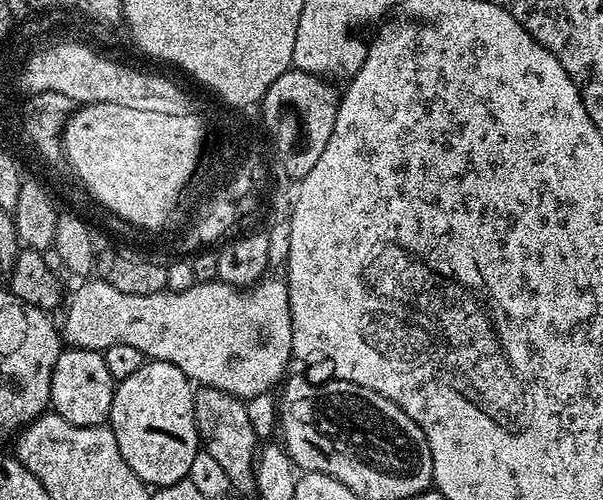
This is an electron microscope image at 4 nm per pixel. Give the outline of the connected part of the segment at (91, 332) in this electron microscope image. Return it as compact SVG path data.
M265 275L256 282L255 285L247 289L237 289L234 285L228 285L225 281L219 279L214 281L197 281L191 285L186 291L174 293L165 291L163 293L155 293L154 295L126 295L126 291L118 291L118 287L114 287L107 279L100 281L88 281L92 279L84 279L80 286L72 293L72 302L67 302L66 316L62 326L64 337L68 340L69 346L77 349L95 349L103 351L114 347L114 343L126 343L129 347L138 347L138 351L142 351L145 358L154 361L165 361L166 363L174 363L174 367L178 367L189 381L200 387L209 389L217 389L218 391L226 391L230 395L241 399L249 399L248 397L256 397L259 393L264 393L267 389L272 389L281 384L285 380L286 374L289 372L288 361L293 360L292 355L292 316L290 315L290 299L288 298L288 282L283 276L272 277L273 275Z

